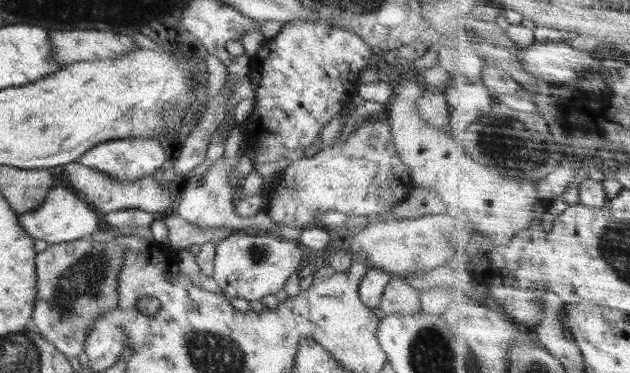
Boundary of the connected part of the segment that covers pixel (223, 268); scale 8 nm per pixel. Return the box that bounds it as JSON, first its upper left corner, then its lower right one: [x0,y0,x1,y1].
[213,231,305,300]

